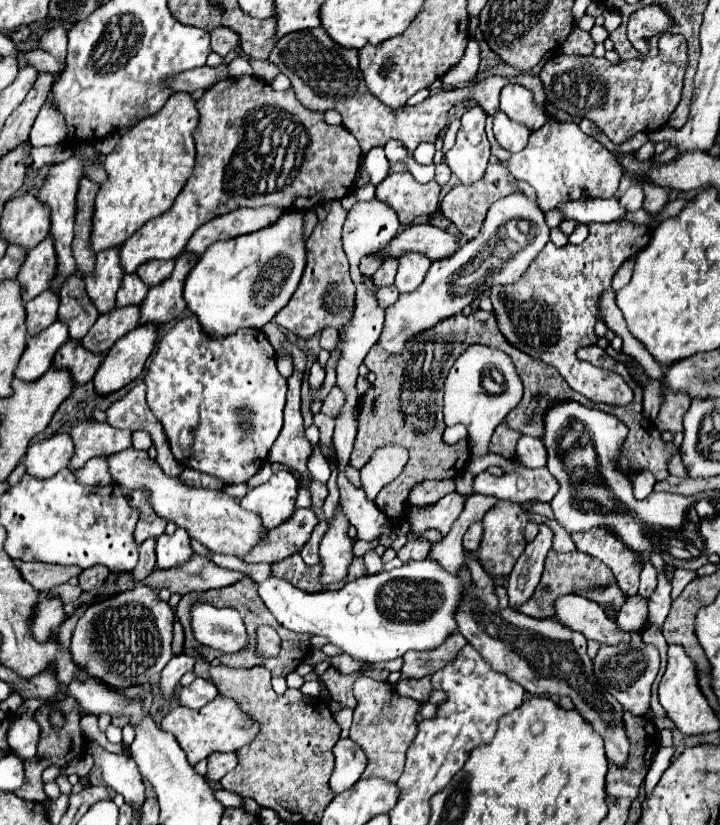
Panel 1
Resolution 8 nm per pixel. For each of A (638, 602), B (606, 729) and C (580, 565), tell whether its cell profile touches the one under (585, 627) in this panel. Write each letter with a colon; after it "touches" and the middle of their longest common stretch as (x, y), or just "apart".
A: touches (621, 627)
B: touches (570, 628)
C: touches (559, 598)

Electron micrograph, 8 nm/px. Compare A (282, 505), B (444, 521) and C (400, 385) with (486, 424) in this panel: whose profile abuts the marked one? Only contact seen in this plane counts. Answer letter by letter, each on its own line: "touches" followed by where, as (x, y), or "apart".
A: apart
B: apart
C: touches (515, 370)

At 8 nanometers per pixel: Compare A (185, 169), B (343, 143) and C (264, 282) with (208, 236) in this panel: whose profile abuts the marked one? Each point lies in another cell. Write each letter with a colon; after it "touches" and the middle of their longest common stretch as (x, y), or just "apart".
A: apart
B: touches (227, 213)
C: touches (242, 234)

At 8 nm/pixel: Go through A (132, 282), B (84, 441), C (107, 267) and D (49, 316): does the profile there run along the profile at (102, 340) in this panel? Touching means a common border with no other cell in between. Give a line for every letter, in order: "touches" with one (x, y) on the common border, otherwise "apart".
A: touches (127, 305)
B: apart
C: touches (108, 310)
D: apart

